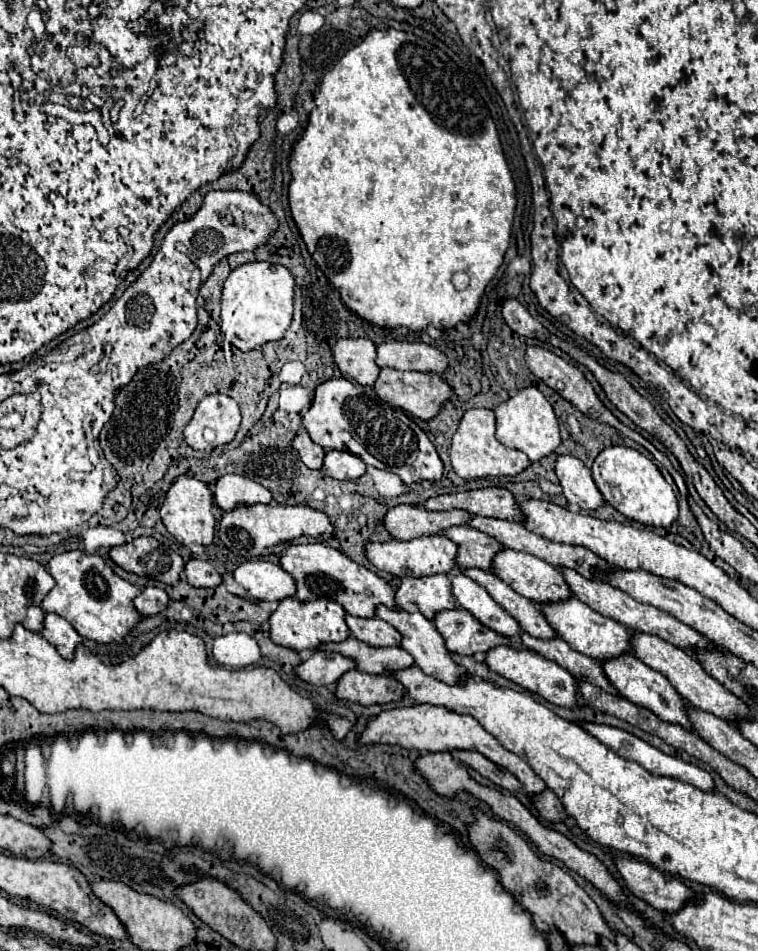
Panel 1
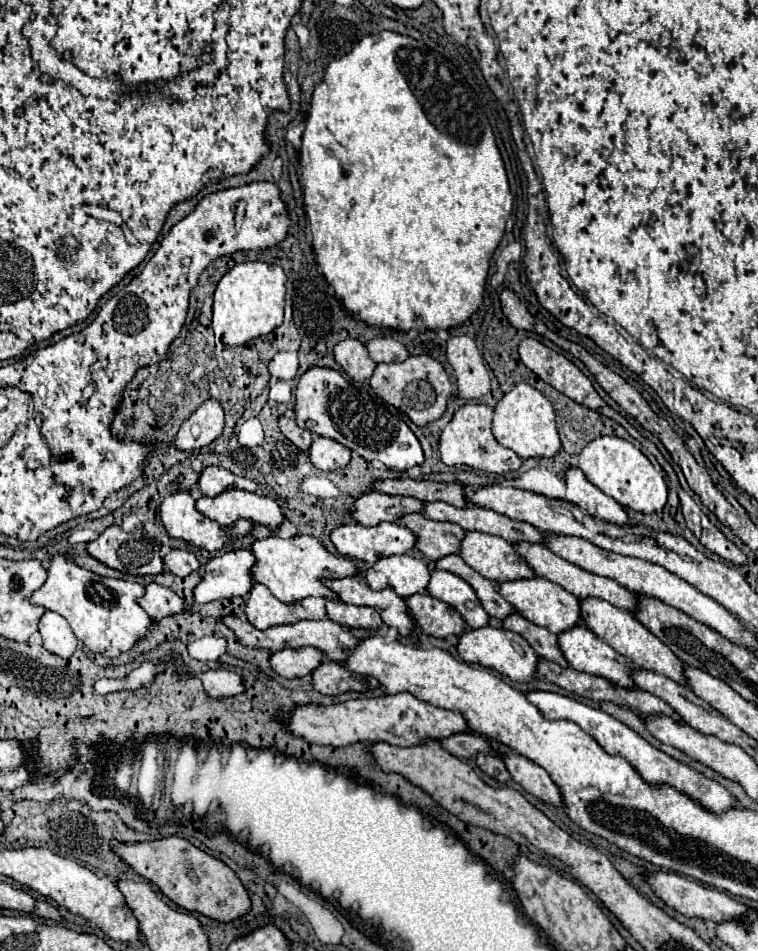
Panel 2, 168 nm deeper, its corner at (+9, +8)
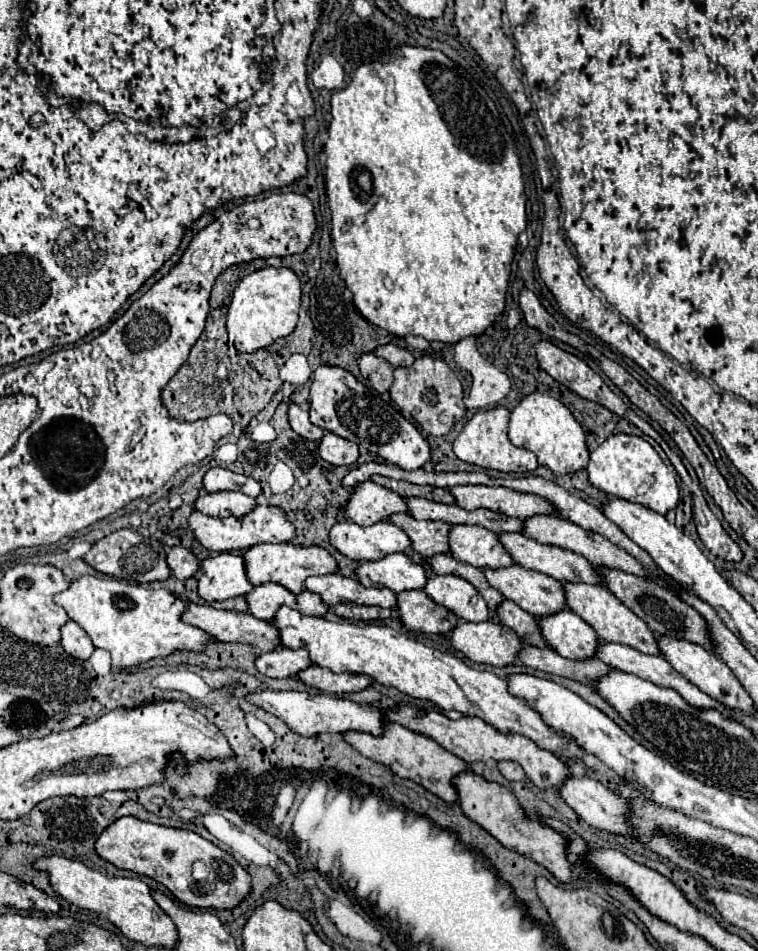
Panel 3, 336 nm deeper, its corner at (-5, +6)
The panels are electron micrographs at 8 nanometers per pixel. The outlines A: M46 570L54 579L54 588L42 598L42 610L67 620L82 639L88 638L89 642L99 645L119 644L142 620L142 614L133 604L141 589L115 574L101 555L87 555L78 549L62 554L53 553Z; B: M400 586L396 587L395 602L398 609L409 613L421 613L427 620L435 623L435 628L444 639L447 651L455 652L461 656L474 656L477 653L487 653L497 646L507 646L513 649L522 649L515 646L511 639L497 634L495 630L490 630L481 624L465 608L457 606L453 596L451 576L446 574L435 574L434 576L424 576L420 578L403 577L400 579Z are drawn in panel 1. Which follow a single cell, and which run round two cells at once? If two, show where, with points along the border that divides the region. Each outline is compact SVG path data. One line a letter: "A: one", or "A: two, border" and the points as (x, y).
A: one
B: two, border (457, 606), (452, 609), (443, 609), (433, 620)

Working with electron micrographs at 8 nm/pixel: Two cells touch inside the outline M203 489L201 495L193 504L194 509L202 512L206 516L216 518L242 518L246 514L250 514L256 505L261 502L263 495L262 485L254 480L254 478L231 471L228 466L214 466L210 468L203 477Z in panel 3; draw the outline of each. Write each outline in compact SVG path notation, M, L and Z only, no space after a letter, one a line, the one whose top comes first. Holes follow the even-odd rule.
M214 466L203 477L203 489L205 493L222 491L239 491L255 499L262 498L262 485L254 478L231 471L228 466Z
M202 491L193 504L194 509L206 516L216 518L242 518L250 514L261 502L253 496L247 496L239 491L222 491L205 493Z

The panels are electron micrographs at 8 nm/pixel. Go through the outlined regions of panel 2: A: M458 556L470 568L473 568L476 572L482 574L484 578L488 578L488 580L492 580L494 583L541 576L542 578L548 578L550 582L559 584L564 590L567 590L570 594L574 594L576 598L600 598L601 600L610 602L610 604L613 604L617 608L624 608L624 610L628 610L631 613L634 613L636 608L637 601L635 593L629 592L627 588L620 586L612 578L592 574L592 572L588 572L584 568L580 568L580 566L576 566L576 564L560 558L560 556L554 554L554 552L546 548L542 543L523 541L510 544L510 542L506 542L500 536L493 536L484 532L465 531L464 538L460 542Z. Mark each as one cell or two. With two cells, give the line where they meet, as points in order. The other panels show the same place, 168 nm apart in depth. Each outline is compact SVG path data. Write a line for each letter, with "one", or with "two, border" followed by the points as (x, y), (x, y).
A: two, border (513, 544), (517, 553), (536, 575)

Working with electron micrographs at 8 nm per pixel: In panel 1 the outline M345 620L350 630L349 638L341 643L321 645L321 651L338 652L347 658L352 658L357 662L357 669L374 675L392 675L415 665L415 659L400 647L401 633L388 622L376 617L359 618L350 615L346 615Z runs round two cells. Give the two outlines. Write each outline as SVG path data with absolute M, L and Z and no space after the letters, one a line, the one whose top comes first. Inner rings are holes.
M346 615L347 627L350 635L374 648L400 647L401 633L388 622L380 618L359 618Z
M350 635L347 640L321 645L321 651L338 652L357 662L357 669L374 675L392 675L415 665L415 659L401 647L374 648Z

